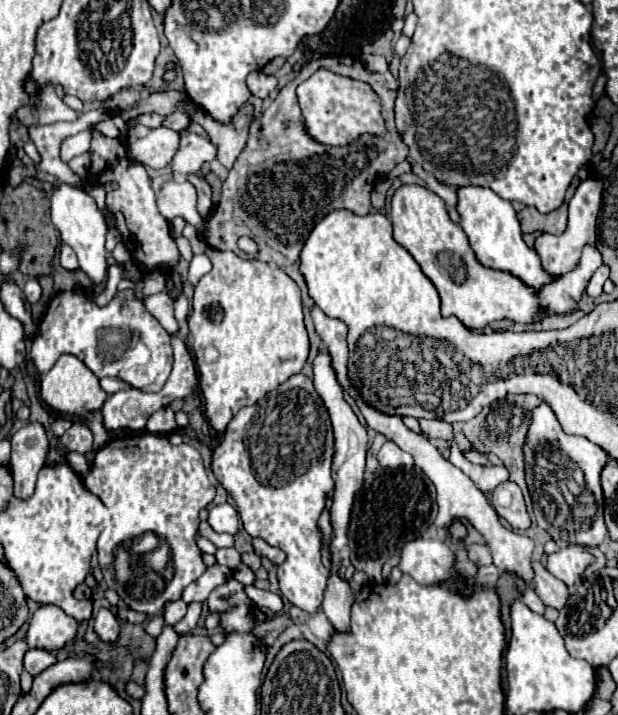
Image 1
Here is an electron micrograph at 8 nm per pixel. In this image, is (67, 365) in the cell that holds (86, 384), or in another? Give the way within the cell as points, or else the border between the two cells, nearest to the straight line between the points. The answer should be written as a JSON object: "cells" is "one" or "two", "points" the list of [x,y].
{"cells":"one","points":[[76,375]]}

